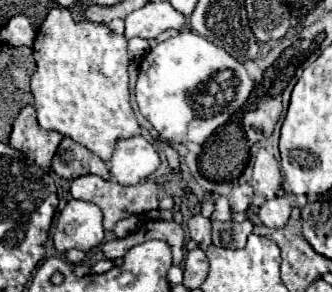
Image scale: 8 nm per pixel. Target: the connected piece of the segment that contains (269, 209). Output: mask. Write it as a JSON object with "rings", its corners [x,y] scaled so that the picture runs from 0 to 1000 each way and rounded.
{"rings":[[[831,671],[819,685],[801,685],[783,719],[777,747],[807,781],[849,781],[873,747],[873,699],[855,671]]]}

